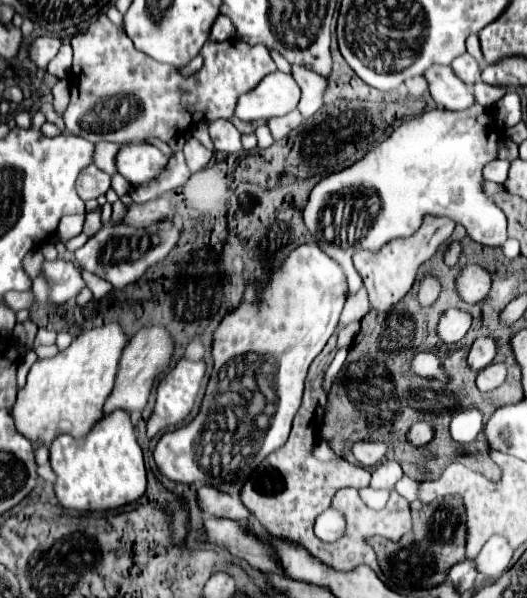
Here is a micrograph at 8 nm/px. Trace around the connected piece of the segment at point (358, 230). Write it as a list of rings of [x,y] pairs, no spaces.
[[[479,103],[463,111],[433,109],[411,121],[403,121],[401,127],[373,147],[363,159],[353,163],[353,167],[335,171],[313,187],[309,201],[303,207],[305,227],[311,231],[317,245],[341,265],[347,277],[349,273],[351,277],[357,273],[353,263],[345,261],[345,257],[353,257],[353,253],[359,249],[377,251],[381,243],[385,245],[393,239],[413,235],[421,227],[425,215],[447,215],[455,223],[461,223],[473,241],[499,247],[507,241],[507,219],[505,213],[481,189],[481,169],[485,163],[497,159],[497,143],[499,131],[493,125],[493,117]]]

